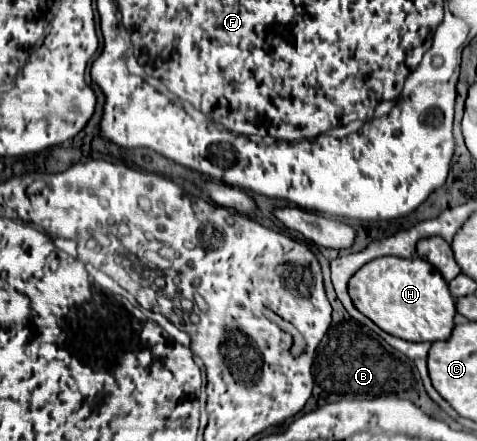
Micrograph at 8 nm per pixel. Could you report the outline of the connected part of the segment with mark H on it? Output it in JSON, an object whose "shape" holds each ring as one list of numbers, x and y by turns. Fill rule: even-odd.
{"shape":[[381,257,369,261,365,267,361,267,349,281,349,295,353,299,353,305,369,317,375,325,379,325,389,335,395,335,399,339,407,341,445,341,451,337,453,331,453,317,455,317,455,299,449,293,447,281,429,265,425,259,411,257,411,259,399,259,399,257]]}

